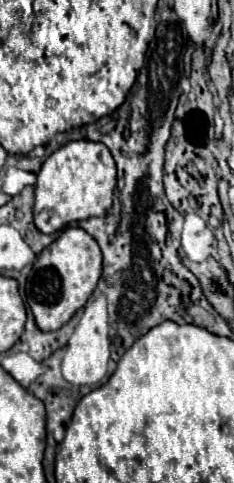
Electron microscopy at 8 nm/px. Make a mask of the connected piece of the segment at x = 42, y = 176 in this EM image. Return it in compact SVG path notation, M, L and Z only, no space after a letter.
M70 141L62 149L54 151L44 163L42 169L36 175L36 185L34 185L34 225L42 233L58 233L66 225L90 219L90 217L104 217L108 209L112 207L112 193L116 187L116 163L104 143L94 143L94 141Z

